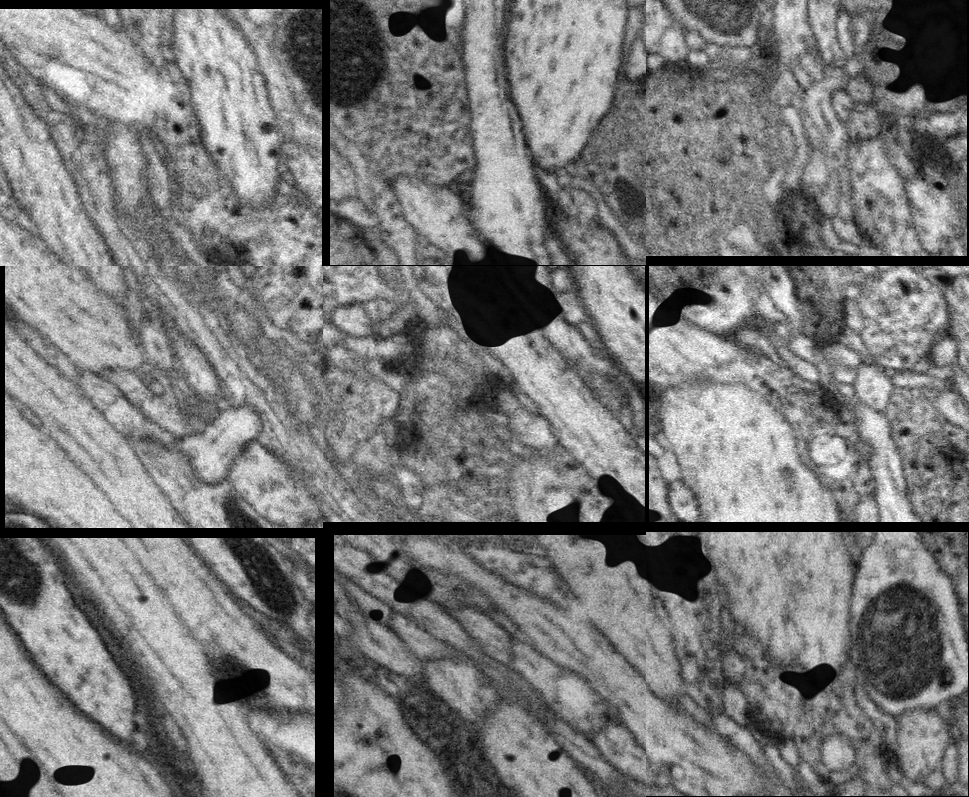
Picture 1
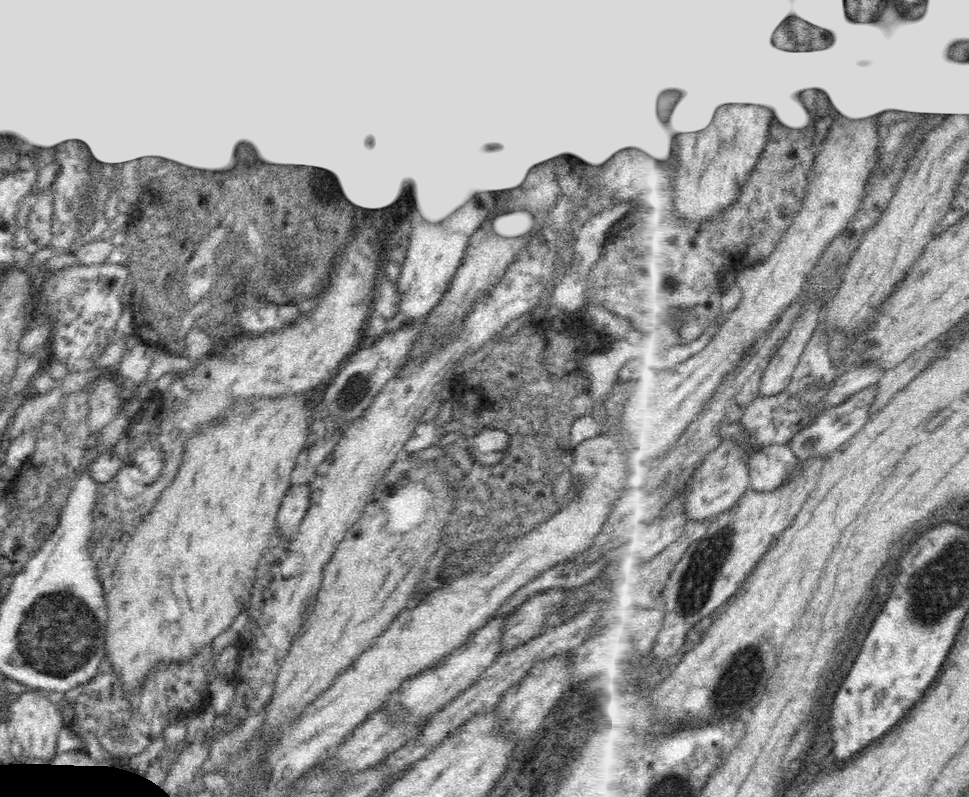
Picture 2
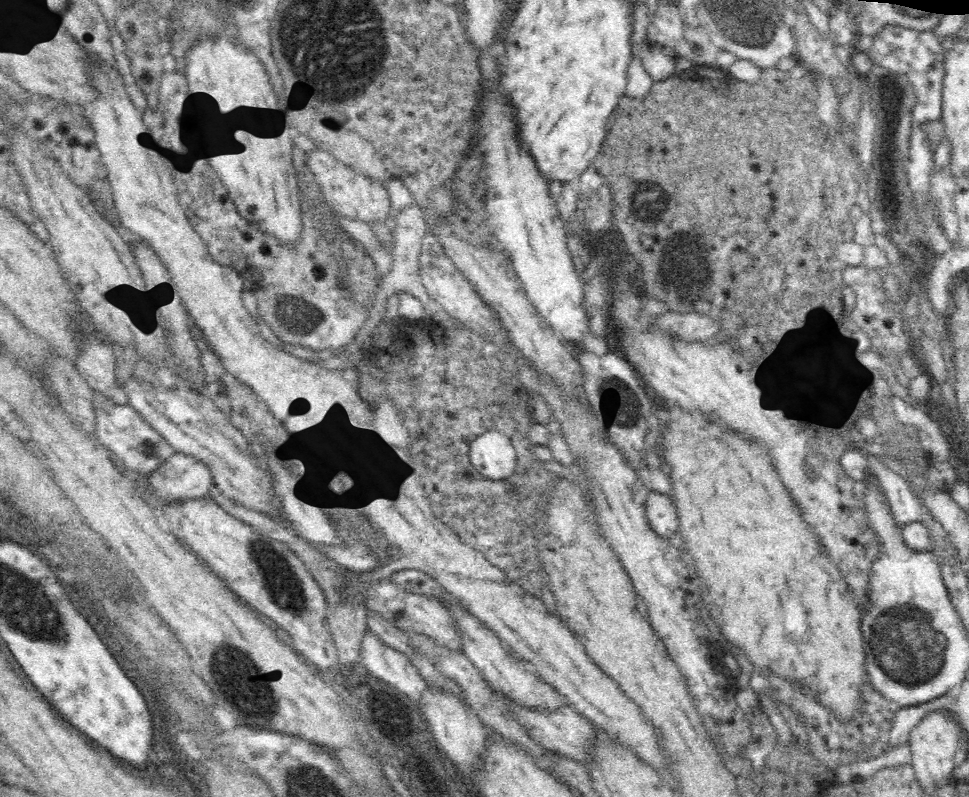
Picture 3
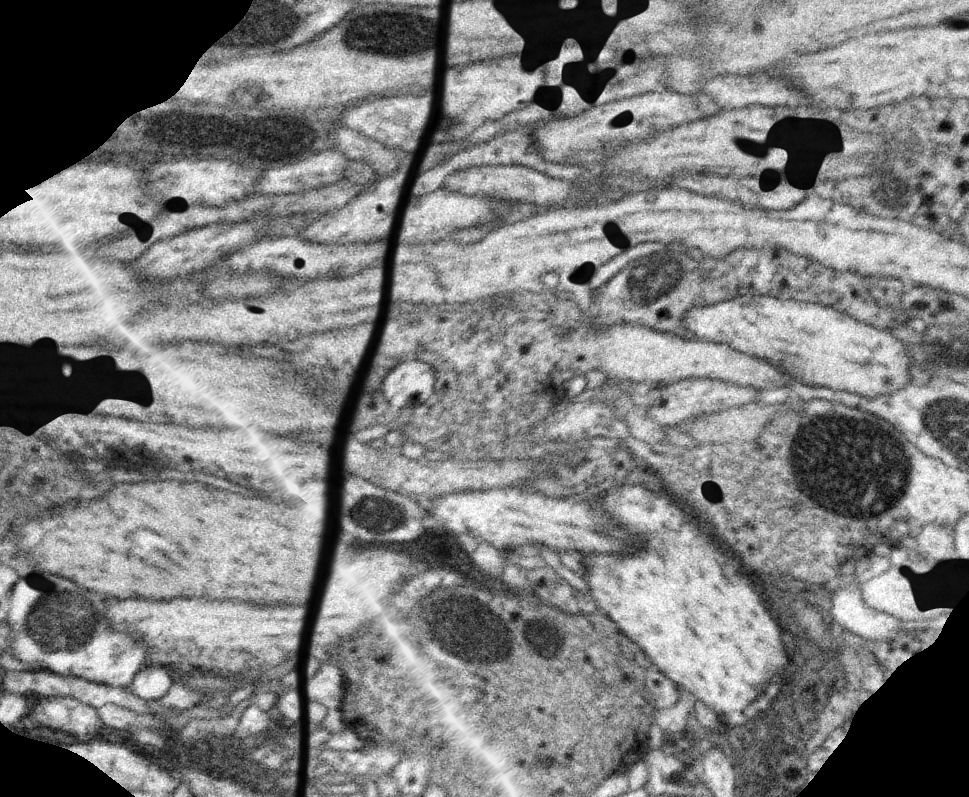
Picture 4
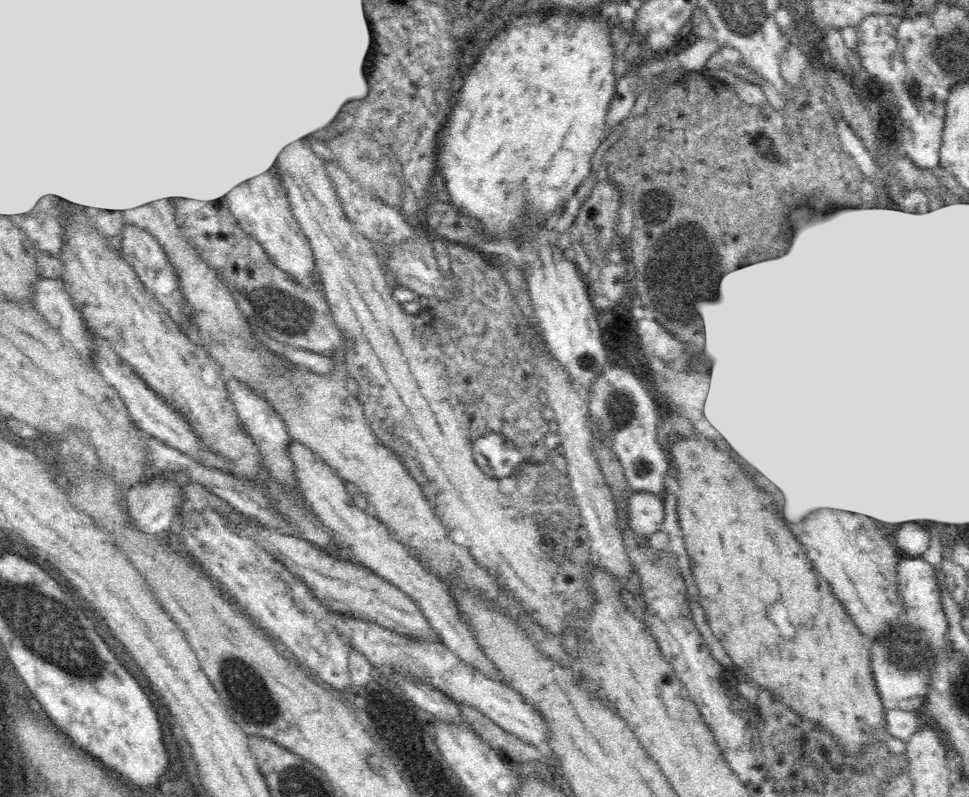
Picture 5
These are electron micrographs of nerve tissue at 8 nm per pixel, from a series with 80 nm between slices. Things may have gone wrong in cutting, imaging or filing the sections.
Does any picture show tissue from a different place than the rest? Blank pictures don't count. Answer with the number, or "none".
none

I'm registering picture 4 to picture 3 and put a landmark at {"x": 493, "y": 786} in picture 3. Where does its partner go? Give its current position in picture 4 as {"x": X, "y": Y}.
{"x": 152, "y": 181}

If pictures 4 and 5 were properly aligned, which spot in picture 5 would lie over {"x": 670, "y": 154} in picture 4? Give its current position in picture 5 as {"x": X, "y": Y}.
{"x": 176, "y": 368}

